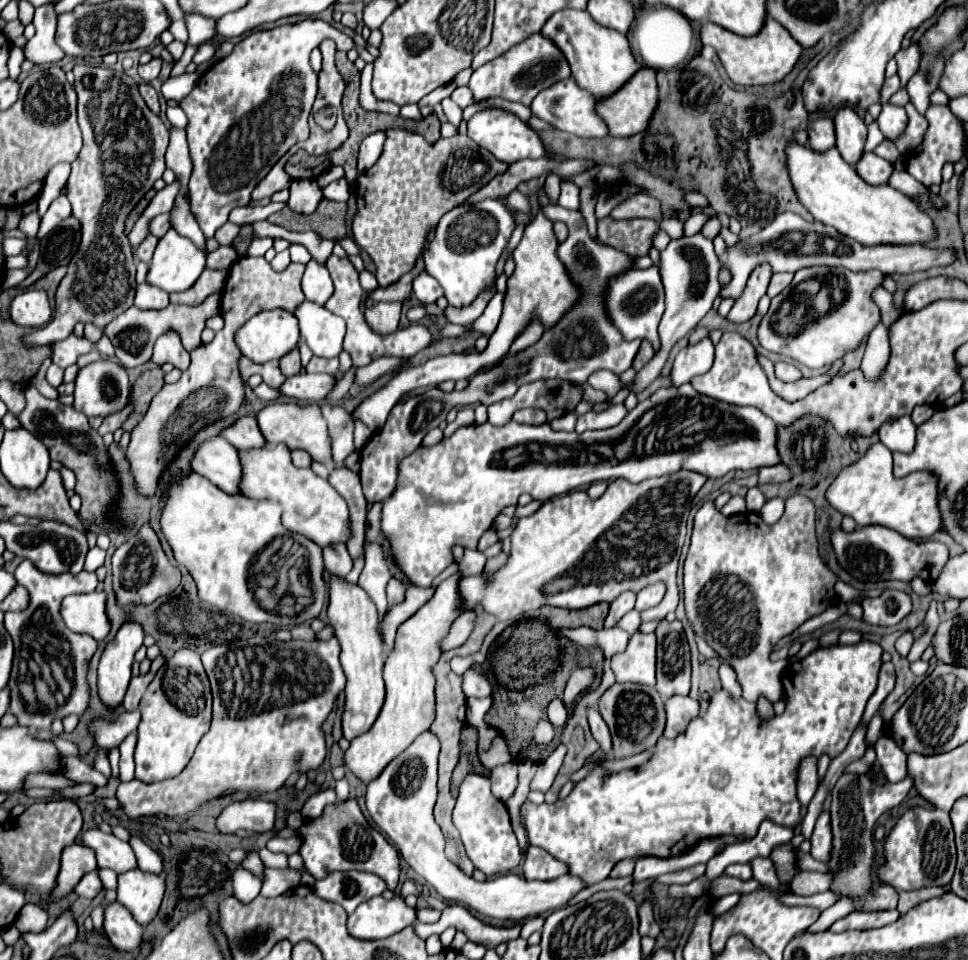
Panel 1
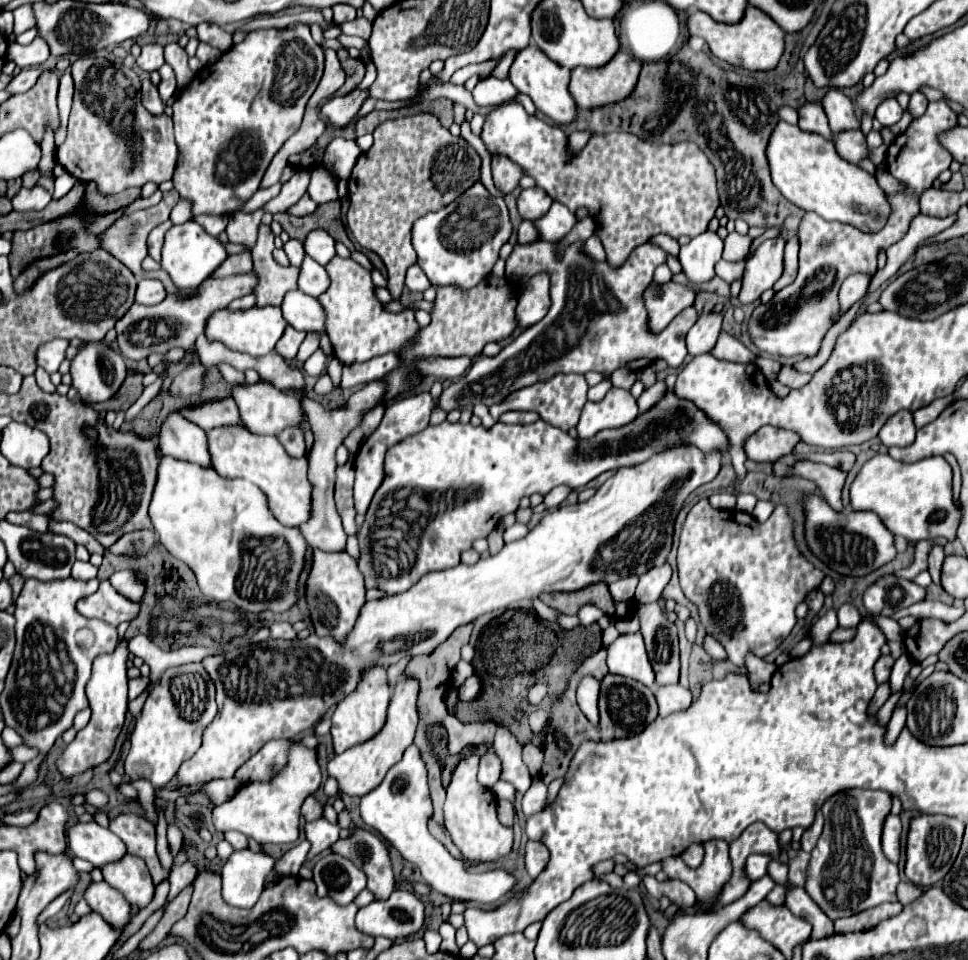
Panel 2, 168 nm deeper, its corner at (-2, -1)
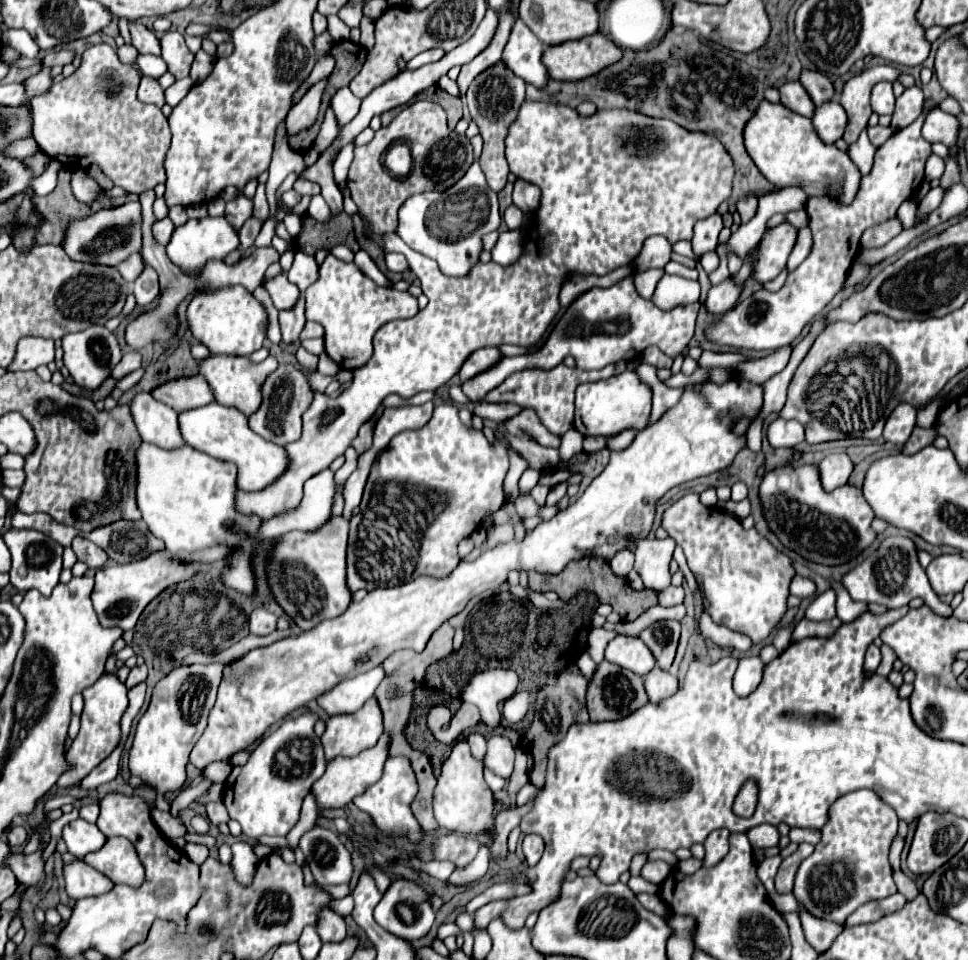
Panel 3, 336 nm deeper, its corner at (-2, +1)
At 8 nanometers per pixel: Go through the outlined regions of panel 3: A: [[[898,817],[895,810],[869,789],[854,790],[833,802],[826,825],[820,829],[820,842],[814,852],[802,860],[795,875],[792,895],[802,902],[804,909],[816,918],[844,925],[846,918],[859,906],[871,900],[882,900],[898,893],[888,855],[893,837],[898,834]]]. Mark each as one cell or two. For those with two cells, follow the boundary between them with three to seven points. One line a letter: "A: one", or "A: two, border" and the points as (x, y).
A: one

